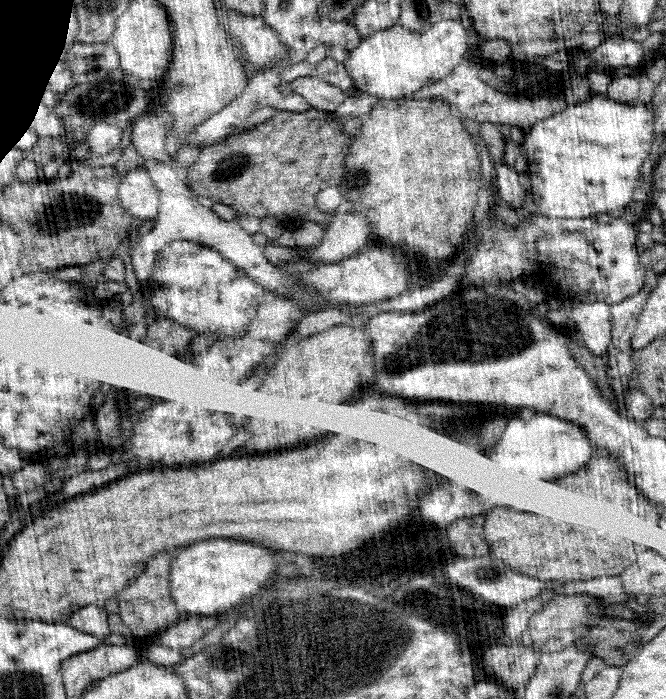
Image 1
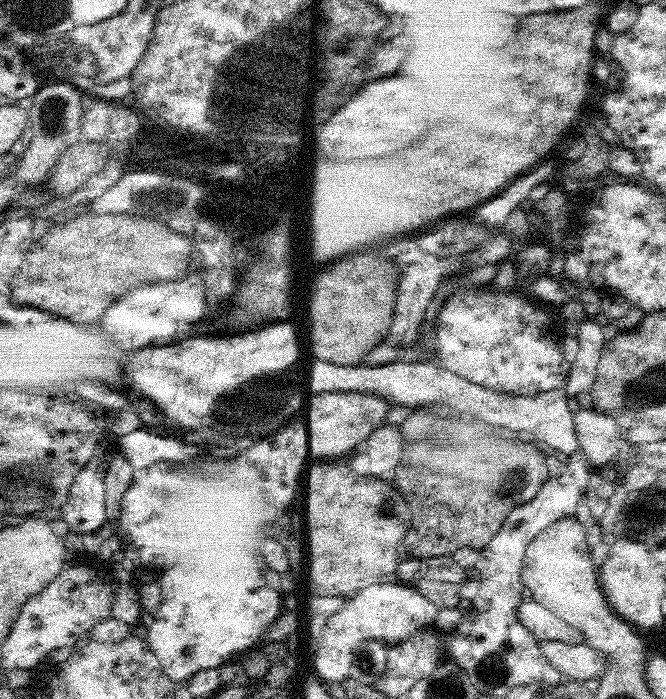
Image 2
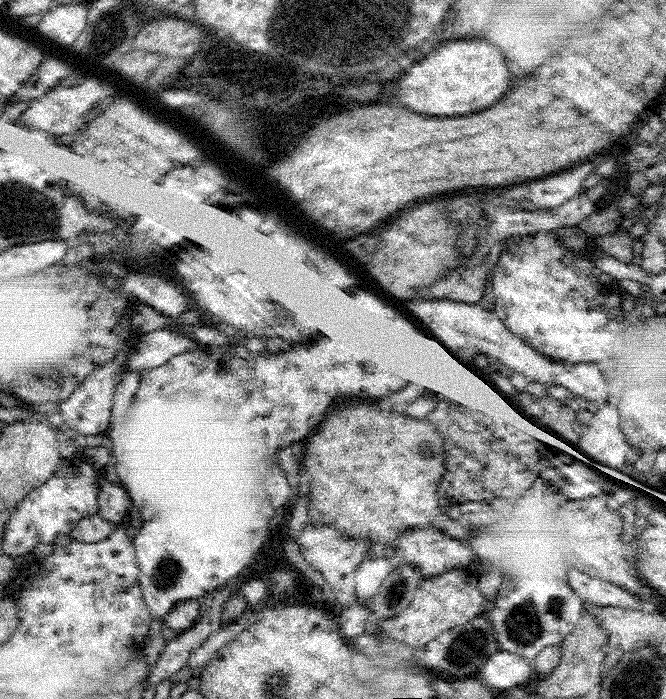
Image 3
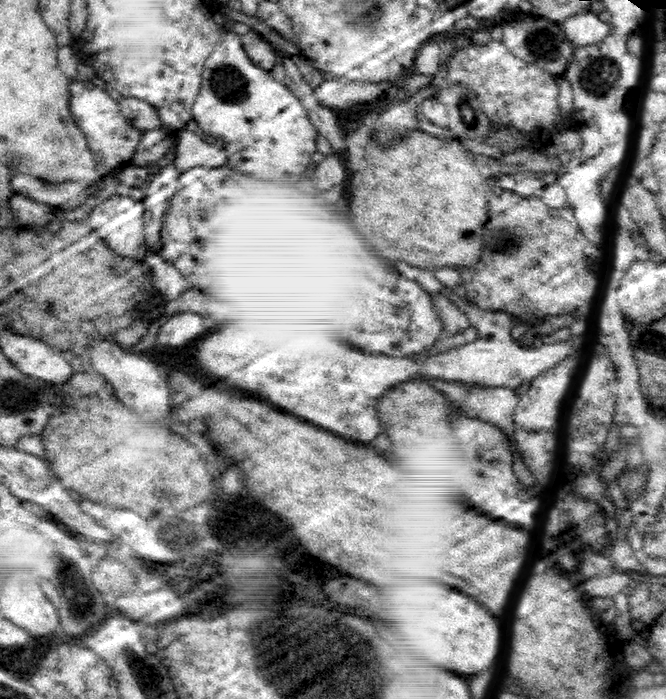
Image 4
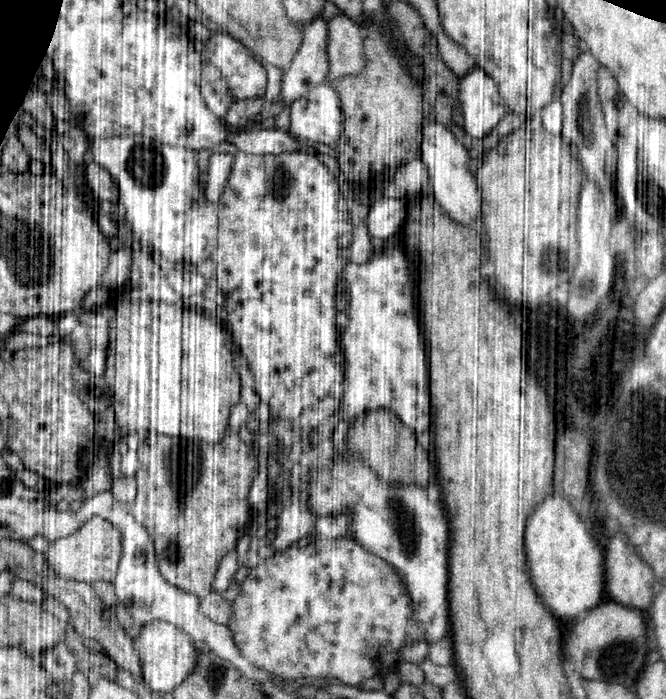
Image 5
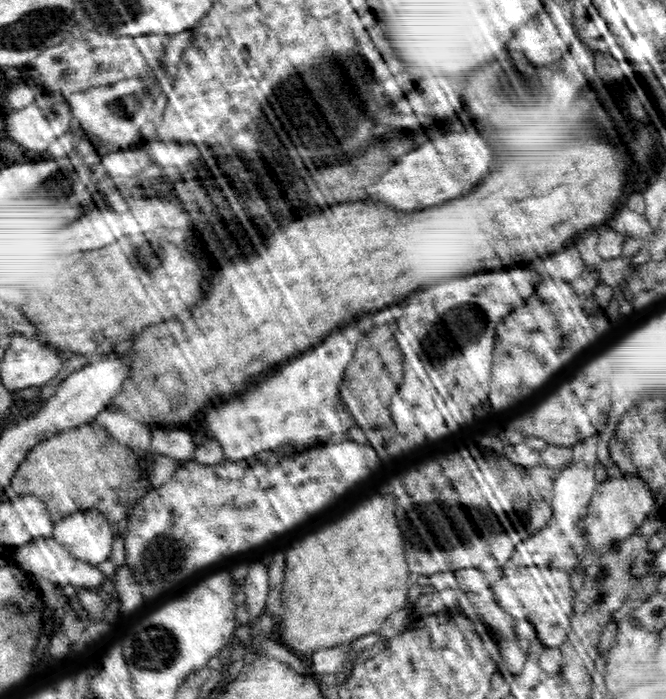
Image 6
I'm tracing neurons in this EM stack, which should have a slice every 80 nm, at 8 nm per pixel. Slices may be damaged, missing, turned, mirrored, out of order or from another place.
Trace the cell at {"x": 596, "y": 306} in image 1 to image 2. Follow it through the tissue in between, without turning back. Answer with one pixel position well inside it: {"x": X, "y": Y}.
{"x": 142, "y": 448}

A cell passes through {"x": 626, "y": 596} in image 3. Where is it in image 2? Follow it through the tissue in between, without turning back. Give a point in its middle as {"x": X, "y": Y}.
{"x": 542, "y": 624}

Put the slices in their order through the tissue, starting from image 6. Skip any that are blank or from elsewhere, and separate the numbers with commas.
6, 5, 4, 3, 2, 1

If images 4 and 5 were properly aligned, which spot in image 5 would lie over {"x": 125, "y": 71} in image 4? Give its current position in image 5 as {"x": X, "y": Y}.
{"x": 174, "y": 66}

